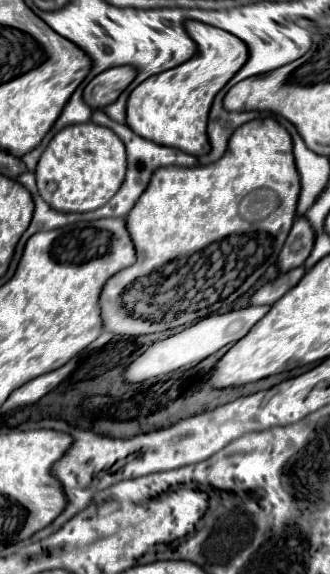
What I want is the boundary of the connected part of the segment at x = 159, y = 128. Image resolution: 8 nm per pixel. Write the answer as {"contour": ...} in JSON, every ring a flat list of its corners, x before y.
{"contour":[[187,21,185,29,197,43,197,53,183,65,153,75,133,89,127,101,127,125,145,139,199,157,211,149,207,139,211,103,225,83,247,63,249,49,239,37,201,21]]}

